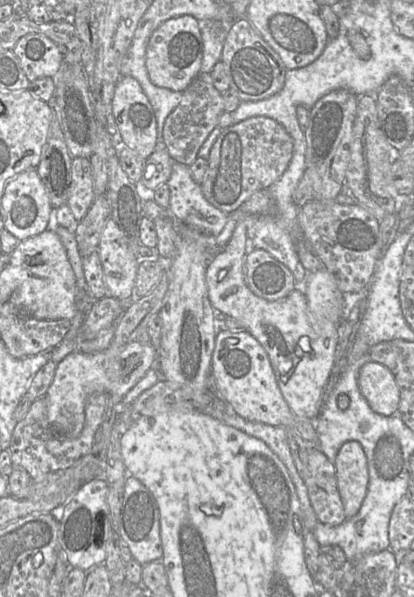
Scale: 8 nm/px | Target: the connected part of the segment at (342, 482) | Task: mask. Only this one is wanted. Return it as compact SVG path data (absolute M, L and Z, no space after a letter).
M358 441L345 442L334 465L338 491L349 519L359 511L369 482L367 458L361 444Z

